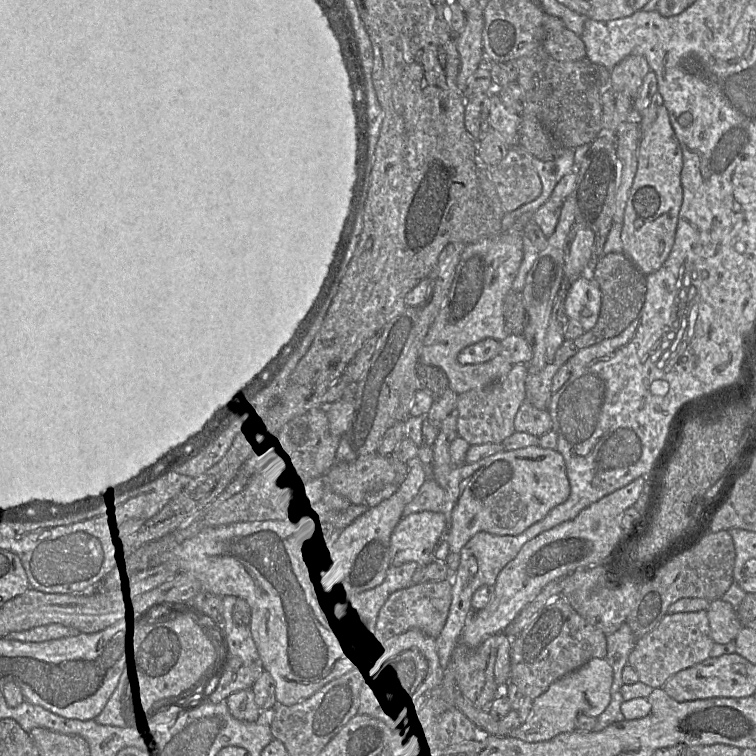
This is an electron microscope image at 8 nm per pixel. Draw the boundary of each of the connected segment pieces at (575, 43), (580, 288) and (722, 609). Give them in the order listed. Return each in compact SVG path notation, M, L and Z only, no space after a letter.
M566 28L548 36L543 47L557 61L578 61L586 58L586 48L581 37Z
M582 275L570 284L565 298L565 312L569 320L587 332L596 325L600 309L601 291L589 275Z
M721 599L710 602L707 609L710 632L716 644L727 644L735 641L743 627L736 610Z

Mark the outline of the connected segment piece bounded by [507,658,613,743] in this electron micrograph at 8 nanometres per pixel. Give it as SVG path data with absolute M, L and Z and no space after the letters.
M593 658L578 669L554 681L548 689L533 700L530 716L507 736L526 742L547 741L560 733L575 730L581 716L598 717L610 703L613 668L606 658Z

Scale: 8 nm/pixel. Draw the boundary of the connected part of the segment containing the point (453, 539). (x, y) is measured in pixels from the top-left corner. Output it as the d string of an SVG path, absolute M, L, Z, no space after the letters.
M528 446L521 449L502 451L477 462L455 467L448 476L447 491L454 507L446 540L452 553L462 547L478 532L494 535L515 536L542 520L554 507L564 503L571 493L564 457L556 449Z

